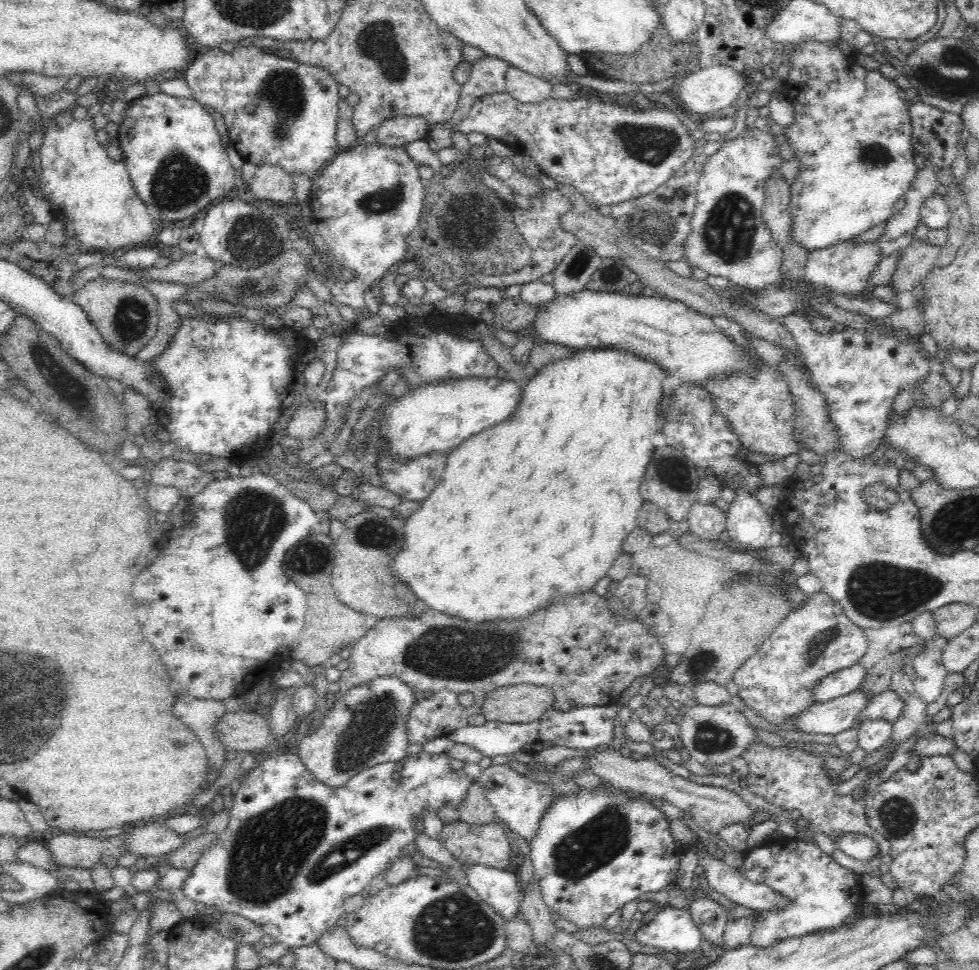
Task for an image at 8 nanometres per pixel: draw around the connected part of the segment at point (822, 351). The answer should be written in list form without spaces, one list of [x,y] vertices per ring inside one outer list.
[[[788,314],[780,318],[782,326],[794,340],[801,361],[811,374],[811,379],[823,392],[828,401],[830,418],[839,429],[841,448],[852,460],[862,459],[864,456],[877,454],[876,449],[881,442],[885,426],[887,425],[887,412],[892,409],[892,401],[899,388],[911,389],[921,386],[924,375],[930,368],[927,358],[923,356],[922,346],[912,344],[898,344],[893,338],[885,338],[885,334],[879,332],[860,332],[851,327],[845,327],[842,331],[830,330],[826,334],[820,334],[813,329],[812,321],[805,315]]]

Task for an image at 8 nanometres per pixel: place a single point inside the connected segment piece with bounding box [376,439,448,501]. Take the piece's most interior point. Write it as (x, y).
(414, 479)

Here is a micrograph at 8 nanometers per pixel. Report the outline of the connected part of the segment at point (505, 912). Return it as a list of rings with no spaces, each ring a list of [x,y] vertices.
[[[481,864],[464,867],[467,868],[469,887],[477,892],[482,902],[489,904],[506,921],[519,917],[522,889],[517,873]]]

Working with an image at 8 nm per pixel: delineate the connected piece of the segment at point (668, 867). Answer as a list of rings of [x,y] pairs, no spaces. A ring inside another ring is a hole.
[[[584,787],[581,788],[581,793],[577,796],[571,795],[567,797],[561,795],[556,802],[552,802],[552,806],[548,808],[548,812],[540,820],[538,832],[529,844],[531,848],[529,858],[534,866],[535,880],[537,880],[544,904],[547,904],[547,907],[552,912],[556,912],[562,918],[568,920],[568,922],[572,922],[578,929],[585,930],[591,927],[602,927],[605,924],[605,920],[610,918],[617,910],[620,910],[624,904],[637,901],[638,897],[642,896],[642,894],[658,892],[664,886],[674,883],[683,850],[674,844],[675,842],[668,832],[667,819],[660,809],[654,808],[647,800],[643,800],[643,798],[638,798],[638,800],[632,798],[632,800],[629,800],[629,798],[624,798],[623,796],[611,796],[607,790],[586,790]]]

